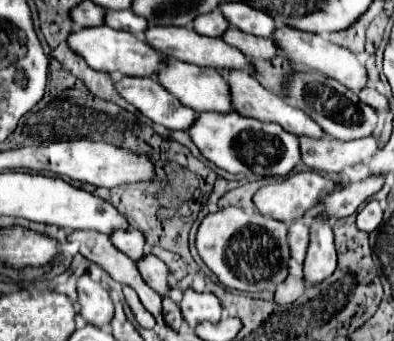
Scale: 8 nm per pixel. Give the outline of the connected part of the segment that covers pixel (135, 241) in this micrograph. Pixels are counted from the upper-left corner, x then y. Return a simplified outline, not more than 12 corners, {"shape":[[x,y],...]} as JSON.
{"shape":[[114,231],[112,243],[130,259],[146,255],[142,231]]}

